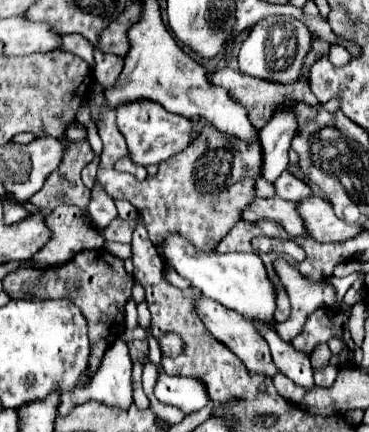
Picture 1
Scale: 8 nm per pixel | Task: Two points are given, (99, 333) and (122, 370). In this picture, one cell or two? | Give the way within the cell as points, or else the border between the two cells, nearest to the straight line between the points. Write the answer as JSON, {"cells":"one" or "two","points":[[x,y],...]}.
{"cells":"two","points":[[88,387],[91,380],[93,380],[93,376],[97,373],[97,368],[101,365],[101,360],[107,348],[110,347],[113,340],[120,338]]}

